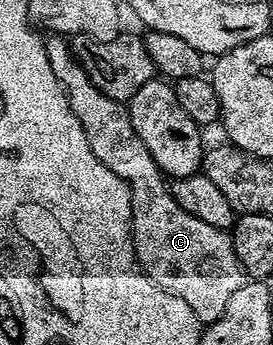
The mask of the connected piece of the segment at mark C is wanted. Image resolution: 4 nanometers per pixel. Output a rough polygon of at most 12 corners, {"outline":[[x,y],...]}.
{"outline":[[43,45],[93,154],[129,186],[131,241],[200,325],[245,283],[230,235],[181,210],[128,105]]}

